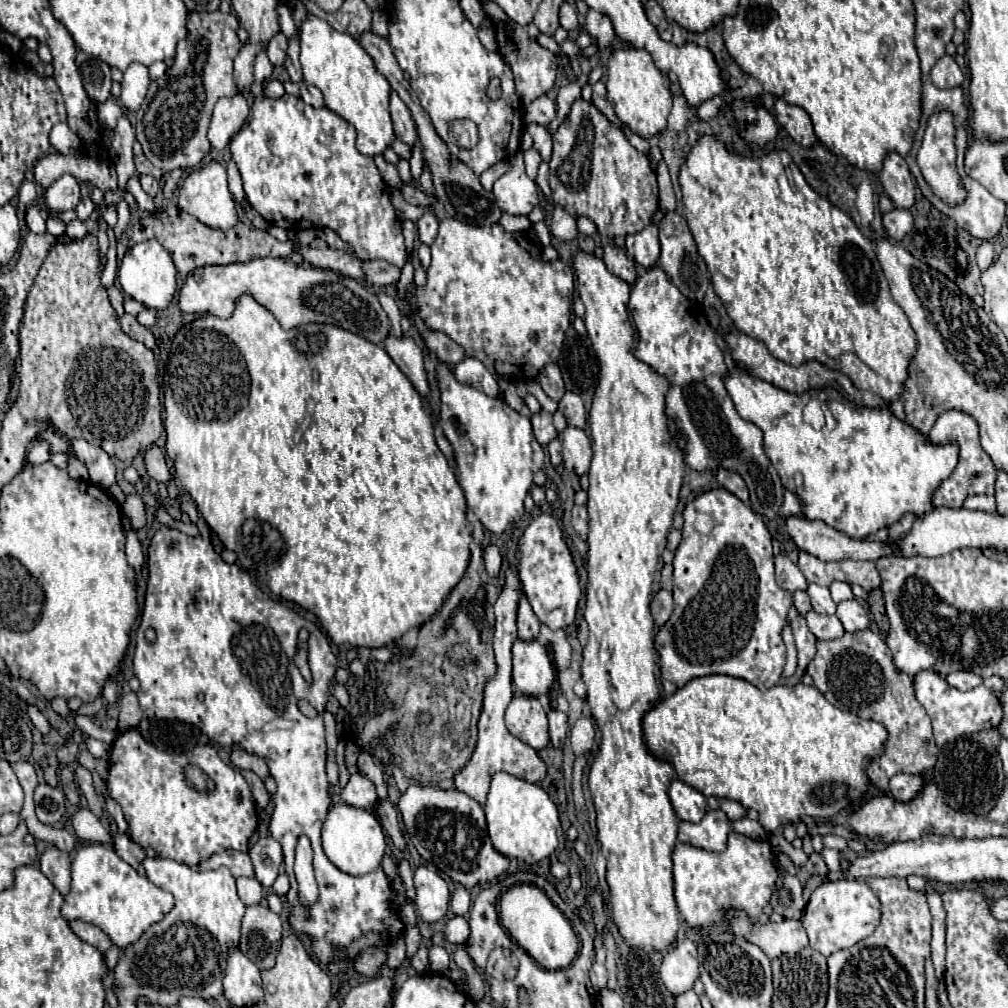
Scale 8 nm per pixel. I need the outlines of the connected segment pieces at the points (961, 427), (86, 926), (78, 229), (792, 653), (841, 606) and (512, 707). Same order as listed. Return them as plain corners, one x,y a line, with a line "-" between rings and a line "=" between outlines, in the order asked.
944,411
934,423
934,427
930,431
930,439
932,439
932,443
958,443
960,445
958,467
956,467
954,475
950,475
950,479
942,481
940,489
934,493
934,505
958,509
958,507
962,507
962,503
968,495
980,495
980,493
992,495
994,493
998,467
992,463
992,459
980,447
980,429
972,415
962,413
962,411
=
70,921
70,929
82,939
82,941
86,941
86,943
90,943
90,945
94,945
98,951
102,951
102,953
106,953
110,947
112,947
112,943
110,943
110,939
98,929
98,927
94,927
94,925
90,925
90,923
82,923
82,921
=
96,209
94,213
92,213
92,217
86,221
86,223
80,223
80,221
72,221
70,225
68,225
68,229
66,229
66,235
70,237
70,239
80,239
80,237
84,237
88,231
92,231
94,227
96,227
96,219
98,219
98,215
100,215
100,211
=
785,626
781,632
781,636
786,645
786,651
787,651
786,664
783,670
782,677
787,678
787,677
792,676
796,671
797,650
794,644
794,640
785,640
=
850,599
850,601
842,601
842,603
838,603
836,617
842,621
842,625
844,625
844,629
846,629
848,633
864,631
864,629
870,627
868,611
866,611
856,599
=
516,693
506,709
506,727
508,731
534,747
536,751
544,749
550,741
548,737
548,719
546,711
536,697

